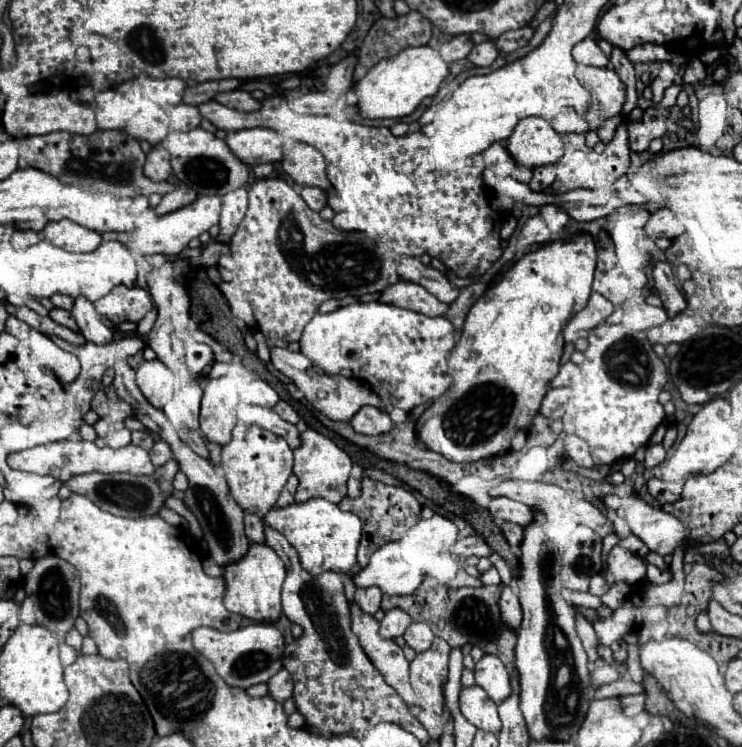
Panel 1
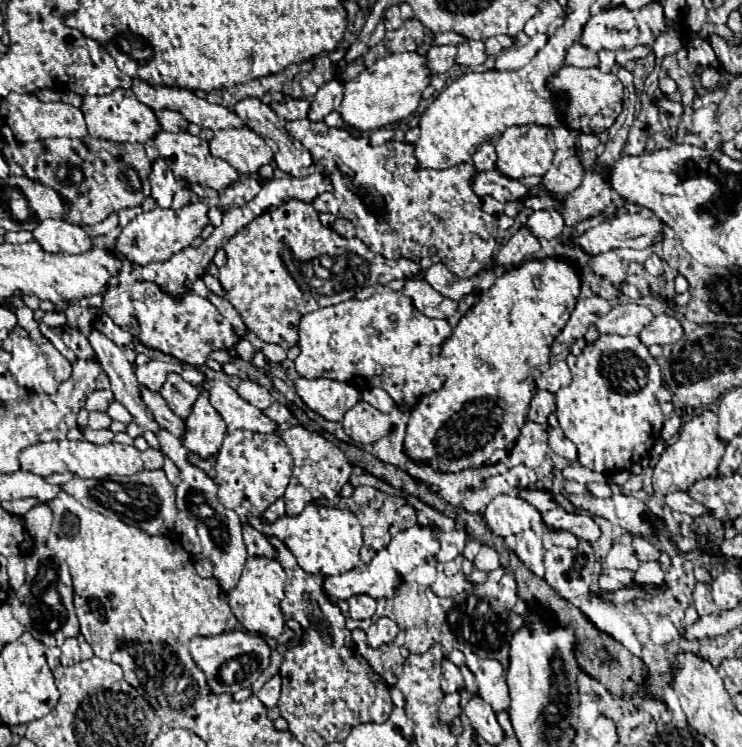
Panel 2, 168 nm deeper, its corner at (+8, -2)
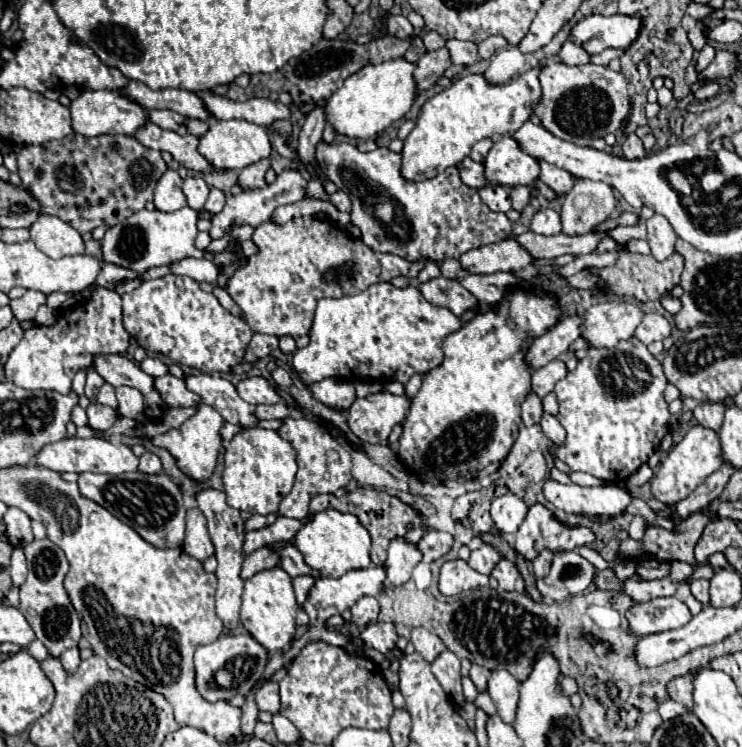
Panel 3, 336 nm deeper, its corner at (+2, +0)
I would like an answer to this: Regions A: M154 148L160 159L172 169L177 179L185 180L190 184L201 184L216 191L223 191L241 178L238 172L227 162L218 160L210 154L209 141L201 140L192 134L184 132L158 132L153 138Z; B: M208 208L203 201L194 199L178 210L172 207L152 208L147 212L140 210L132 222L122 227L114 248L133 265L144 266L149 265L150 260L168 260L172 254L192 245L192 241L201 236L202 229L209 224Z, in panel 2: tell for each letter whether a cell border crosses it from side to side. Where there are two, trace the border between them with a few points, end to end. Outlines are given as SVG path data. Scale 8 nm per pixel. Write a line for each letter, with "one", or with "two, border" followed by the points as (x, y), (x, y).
A: one
B: one

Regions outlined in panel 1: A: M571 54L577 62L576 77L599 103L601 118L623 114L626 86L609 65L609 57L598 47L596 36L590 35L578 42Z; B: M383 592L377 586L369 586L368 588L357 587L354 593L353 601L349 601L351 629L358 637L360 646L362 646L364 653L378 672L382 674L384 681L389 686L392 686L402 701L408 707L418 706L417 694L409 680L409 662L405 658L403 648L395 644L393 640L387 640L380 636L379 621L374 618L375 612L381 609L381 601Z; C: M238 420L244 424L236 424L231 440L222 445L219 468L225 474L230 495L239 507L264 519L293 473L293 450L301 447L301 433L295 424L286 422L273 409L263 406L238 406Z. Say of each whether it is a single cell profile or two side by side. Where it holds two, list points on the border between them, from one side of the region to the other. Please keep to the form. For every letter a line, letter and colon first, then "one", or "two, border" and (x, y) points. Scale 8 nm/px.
A: two, border (577, 65), (593, 65), (609, 66)
B: two, border (352, 601), (355, 601), (365, 611), (373, 615)
C: two, border (244, 424), (253, 423), (272, 431), (279, 435), (292, 451)

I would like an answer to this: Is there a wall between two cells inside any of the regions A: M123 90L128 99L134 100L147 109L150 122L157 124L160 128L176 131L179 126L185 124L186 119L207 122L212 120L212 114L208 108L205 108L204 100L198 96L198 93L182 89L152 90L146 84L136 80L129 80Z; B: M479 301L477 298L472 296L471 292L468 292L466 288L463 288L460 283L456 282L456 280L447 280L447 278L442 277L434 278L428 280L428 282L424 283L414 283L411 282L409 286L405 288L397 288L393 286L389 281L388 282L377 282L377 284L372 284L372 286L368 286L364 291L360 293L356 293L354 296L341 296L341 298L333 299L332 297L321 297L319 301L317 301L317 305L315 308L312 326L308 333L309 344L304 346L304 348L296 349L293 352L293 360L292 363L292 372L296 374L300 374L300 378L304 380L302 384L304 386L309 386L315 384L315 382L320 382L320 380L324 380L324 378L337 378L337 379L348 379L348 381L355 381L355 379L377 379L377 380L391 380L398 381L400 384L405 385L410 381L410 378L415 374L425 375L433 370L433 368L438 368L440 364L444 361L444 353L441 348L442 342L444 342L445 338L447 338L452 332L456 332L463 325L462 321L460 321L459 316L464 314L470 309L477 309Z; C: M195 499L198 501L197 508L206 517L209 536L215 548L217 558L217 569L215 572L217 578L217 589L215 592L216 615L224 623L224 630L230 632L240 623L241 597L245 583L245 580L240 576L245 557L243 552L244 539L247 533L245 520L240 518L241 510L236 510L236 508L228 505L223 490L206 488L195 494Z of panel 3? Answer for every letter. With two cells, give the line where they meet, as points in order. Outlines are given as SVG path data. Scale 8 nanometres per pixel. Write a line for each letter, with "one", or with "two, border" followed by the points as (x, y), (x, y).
A: two, border (148, 112), (155, 108), (167, 108), (187, 118)
B: two, border (416, 283), (417, 289), (431, 303), (440, 307), (446, 307), (458, 317)
C: one

